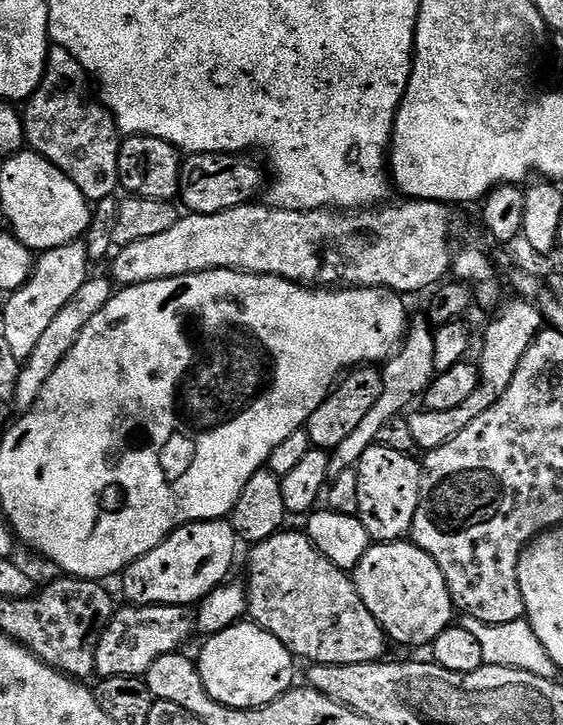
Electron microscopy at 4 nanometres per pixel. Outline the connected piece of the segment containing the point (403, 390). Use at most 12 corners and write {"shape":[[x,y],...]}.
{"shape":[[413,319],[382,370],[382,397],[331,453],[329,479],[354,468],[386,422],[437,375],[434,334]]}

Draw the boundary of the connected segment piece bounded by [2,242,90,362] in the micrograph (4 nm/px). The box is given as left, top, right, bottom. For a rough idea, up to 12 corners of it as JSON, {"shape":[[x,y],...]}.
{"shape":[[80,242],[39,253],[4,304],[2,335],[23,362],[90,279]]}

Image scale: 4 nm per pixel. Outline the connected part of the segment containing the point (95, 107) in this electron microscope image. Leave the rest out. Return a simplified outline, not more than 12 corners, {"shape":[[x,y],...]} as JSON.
{"shape":[[64,48],[23,105],[27,147],[89,202],[120,183],[116,119]]}

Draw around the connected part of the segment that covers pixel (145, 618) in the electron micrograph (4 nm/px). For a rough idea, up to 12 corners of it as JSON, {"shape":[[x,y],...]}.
{"shape":[[187,604],[117,607],[97,677],[143,677],[197,631]]}

